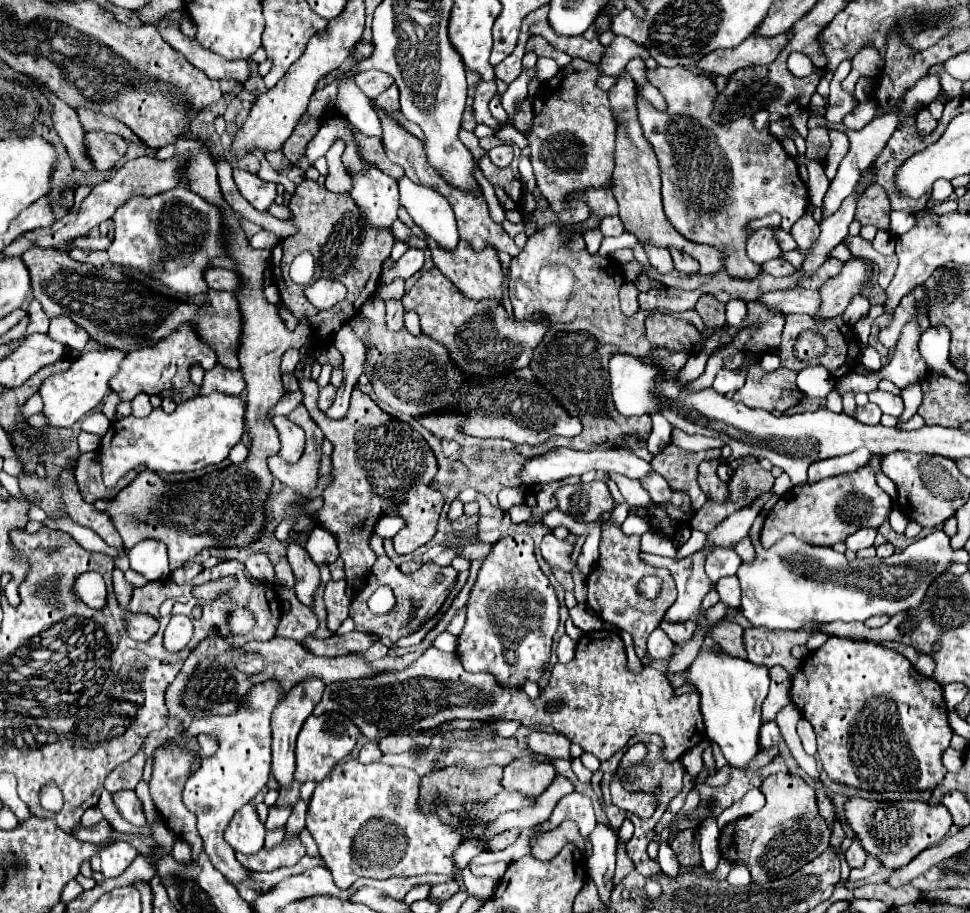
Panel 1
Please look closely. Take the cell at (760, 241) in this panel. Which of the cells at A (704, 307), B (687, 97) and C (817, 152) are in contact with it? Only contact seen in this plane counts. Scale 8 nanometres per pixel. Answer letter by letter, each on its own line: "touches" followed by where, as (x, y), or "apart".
A: apart
B: touches (747, 254)
C: apart

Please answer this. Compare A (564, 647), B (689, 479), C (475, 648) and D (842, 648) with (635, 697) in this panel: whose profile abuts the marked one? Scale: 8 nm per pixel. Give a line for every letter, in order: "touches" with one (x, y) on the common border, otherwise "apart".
A: touches (572, 657)
B: apart
C: touches (484, 672)
D: apart

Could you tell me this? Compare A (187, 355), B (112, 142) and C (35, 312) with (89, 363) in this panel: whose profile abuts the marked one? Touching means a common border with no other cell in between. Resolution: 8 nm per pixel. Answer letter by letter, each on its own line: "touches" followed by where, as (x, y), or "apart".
A: touches (116, 372)
B: apart
C: apart

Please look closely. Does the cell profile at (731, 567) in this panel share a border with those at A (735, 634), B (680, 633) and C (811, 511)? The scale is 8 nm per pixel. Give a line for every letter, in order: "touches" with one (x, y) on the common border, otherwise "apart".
A: apart
B: apart
C: apart

